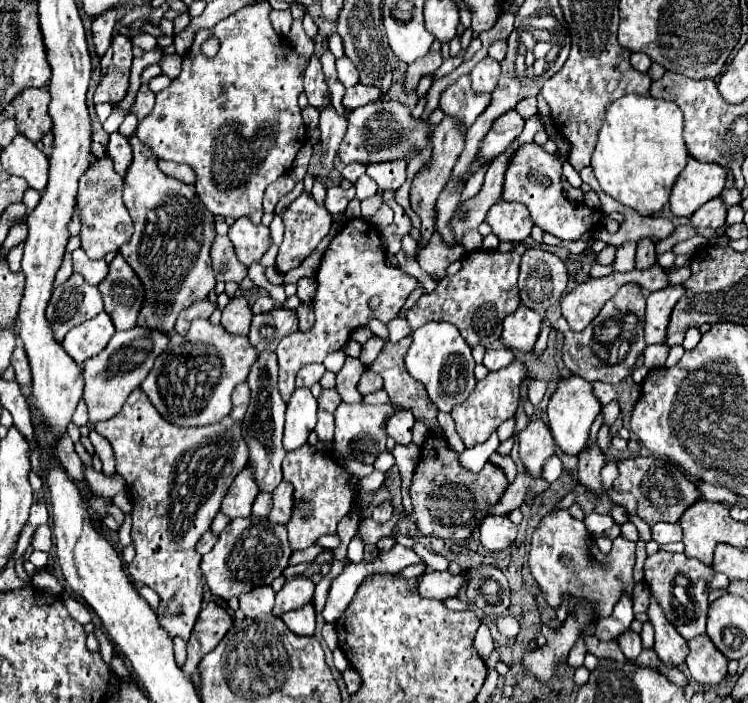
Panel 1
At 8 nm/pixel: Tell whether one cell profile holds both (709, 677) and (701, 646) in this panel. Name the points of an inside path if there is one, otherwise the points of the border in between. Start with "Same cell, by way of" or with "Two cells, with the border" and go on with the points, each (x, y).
Same cell, by way of (704, 679)

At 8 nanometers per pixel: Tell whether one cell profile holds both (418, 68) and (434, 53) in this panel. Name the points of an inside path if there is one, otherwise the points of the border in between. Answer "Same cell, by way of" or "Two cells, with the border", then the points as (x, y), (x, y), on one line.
Same cell, by way of (426, 61)

